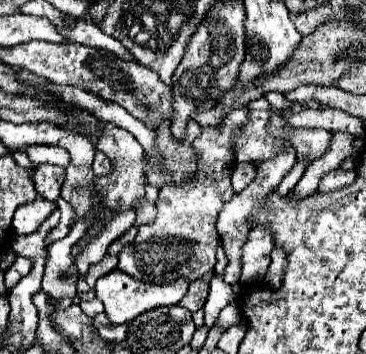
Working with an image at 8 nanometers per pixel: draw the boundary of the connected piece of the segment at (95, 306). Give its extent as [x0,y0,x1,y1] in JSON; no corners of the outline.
[79,298,104,319]

